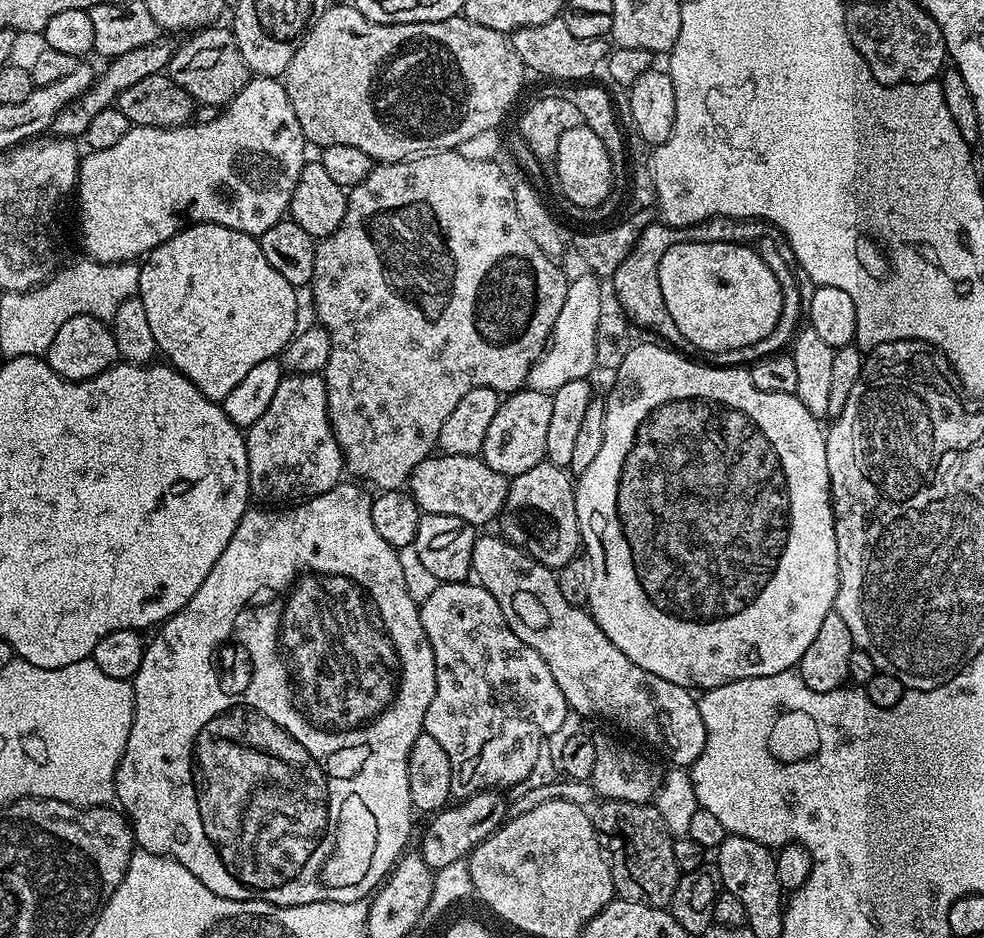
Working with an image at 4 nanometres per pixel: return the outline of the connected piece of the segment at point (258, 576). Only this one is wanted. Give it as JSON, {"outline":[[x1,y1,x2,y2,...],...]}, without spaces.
{"outline":[[341,482,326,494,314,496,297,503,295,506,284,506,281,512,263,512,262,509,253,507,245,512,238,522,230,542,226,542,226,550,222,550,222,558,214,562,214,570,206,574,206,582,198,586,194,598,182,606,182,610,174,613,170,619,159,625,157,634,153,640,147,641,142,666,138,666,138,674,131,681,132,697,134,698,134,718,130,726,130,738,126,742,126,750,120,759,120,765,116,771,116,800,125,817,130,821,130,827,135,843,143,851,153,852,159,856,168,856,171,860,177,860,206,890,218,894,222,898,231,900,265,900,278,906,298,906,310,902,322,902,323,900,364,900,371,897,380,887,382,881,392,871,397,860,400,859,408,839,412,836,412,816,414,809,410,798,410,774,408,773,408,755,414,746,414,742,424,731,424,719,426,710,430,710,430,702,434,698,436,689,436,667,434,666,434,650,426,638,426,630,422,630,422,618,420,609,410,598,410,590,406,590,406,581,402,574,402,562,398,562,398,551,390,546,374,530,374,518,370,518,373,497,363,492,361,485,356,482]]}

